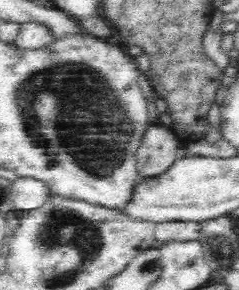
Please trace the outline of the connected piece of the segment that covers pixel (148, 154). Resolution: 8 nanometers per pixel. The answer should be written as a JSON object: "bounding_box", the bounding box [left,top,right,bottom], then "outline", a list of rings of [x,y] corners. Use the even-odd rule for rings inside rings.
{"bounding_box":[137,123,181,178],"outline":[[[160,123],[147,128],[137,152],[138,171],[142,178],[165,174],[181,155],[177,135]]]}

